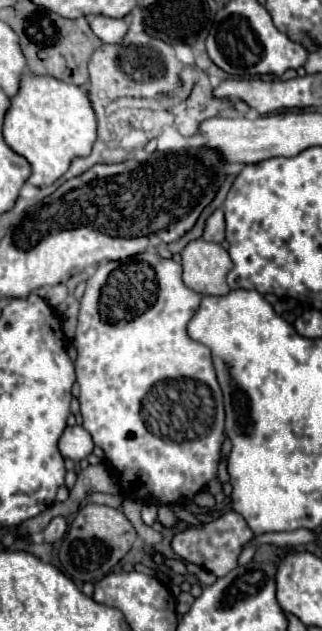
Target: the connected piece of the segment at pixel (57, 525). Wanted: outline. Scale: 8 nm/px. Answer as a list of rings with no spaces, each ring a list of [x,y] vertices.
[[[54,517],[50,523],[48,523],[48,527],[42,531],[44,533],[44,541],[48,541],[48,543],[54,543],[54,541],[58,541],[58,539],[62,539],[64,537],[64,533],[66,533],[66,519],[64,517]]]

